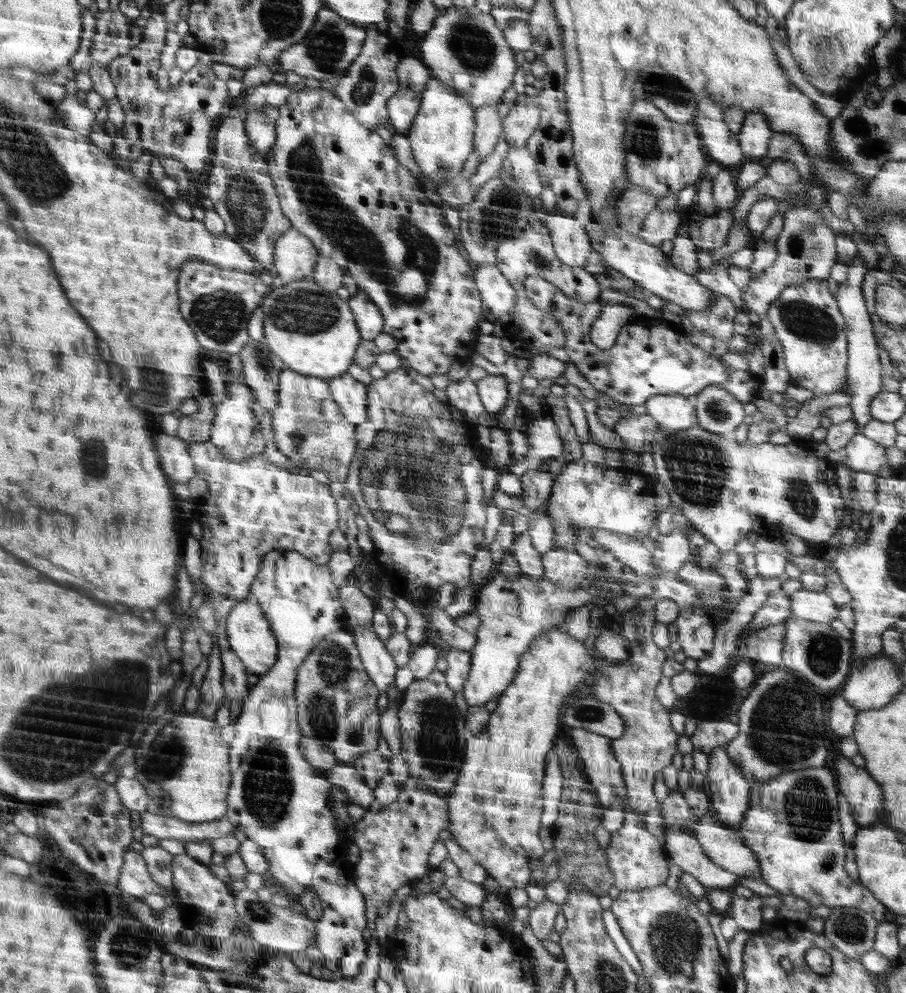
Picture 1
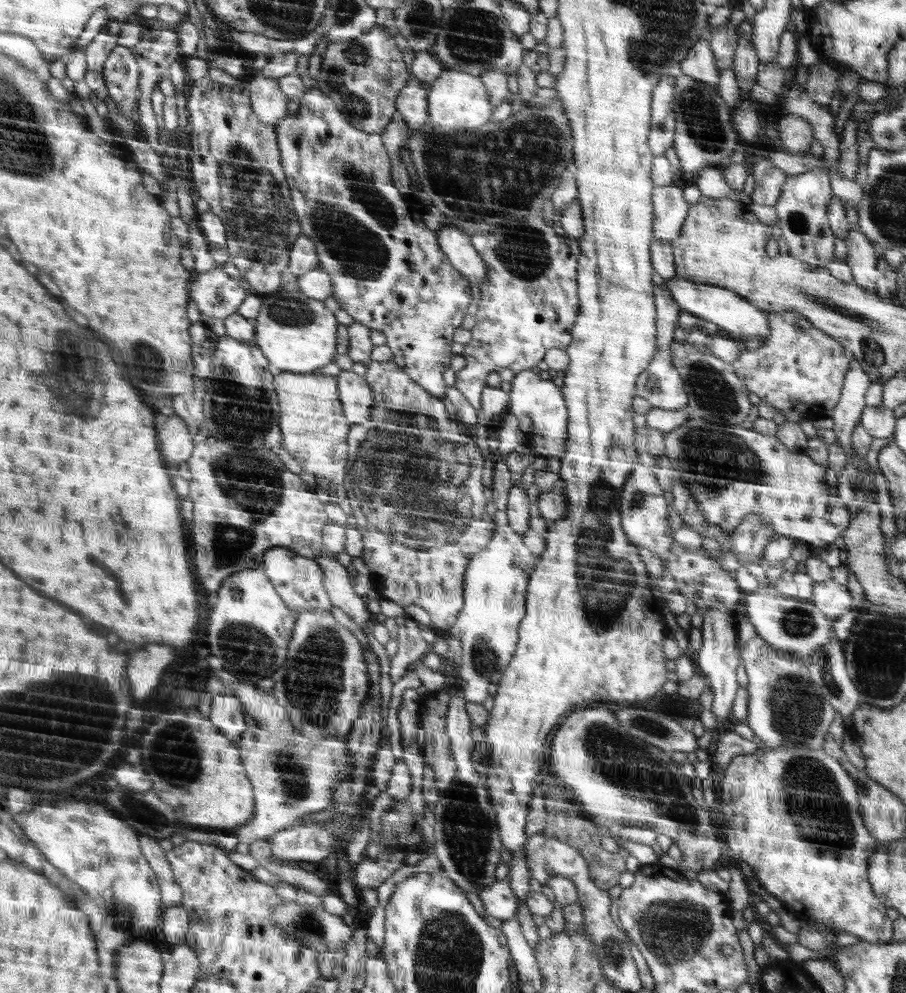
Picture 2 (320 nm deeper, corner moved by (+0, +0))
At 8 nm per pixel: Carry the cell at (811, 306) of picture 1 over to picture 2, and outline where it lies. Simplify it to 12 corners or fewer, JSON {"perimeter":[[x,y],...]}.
{"perimeter":[[793,310],[731,363],[788,421],[830,416],[843,344]]}

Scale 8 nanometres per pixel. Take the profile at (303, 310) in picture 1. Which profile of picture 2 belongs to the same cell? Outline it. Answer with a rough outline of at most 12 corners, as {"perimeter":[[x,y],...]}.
{"perimeter":[[281,287],[261,295],[256,344],[298,374],[332,362],[334,314]]}

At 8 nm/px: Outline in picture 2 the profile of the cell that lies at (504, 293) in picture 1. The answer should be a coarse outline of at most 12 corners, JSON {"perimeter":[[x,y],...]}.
{"perimeter":[[438,230],[450,264],[470,283],[486,282],[486,266],[468,236]]}

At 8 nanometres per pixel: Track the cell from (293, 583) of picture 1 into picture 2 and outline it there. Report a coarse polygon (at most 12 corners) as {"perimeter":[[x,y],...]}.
{"perimeter":[[288,547],[262,556],[271,583],[294,616],[330,612],[316,560]]}

